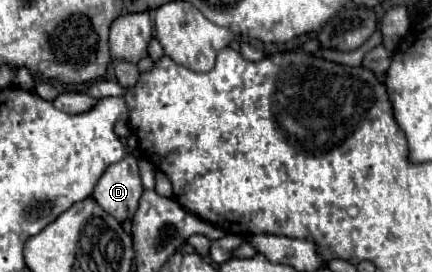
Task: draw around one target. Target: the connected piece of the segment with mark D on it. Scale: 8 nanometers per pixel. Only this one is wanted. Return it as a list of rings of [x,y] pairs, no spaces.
[[[133,155],[109,165],[93,191],[93,199],[119,223],[133,219],[141,195],[143,185]]]

